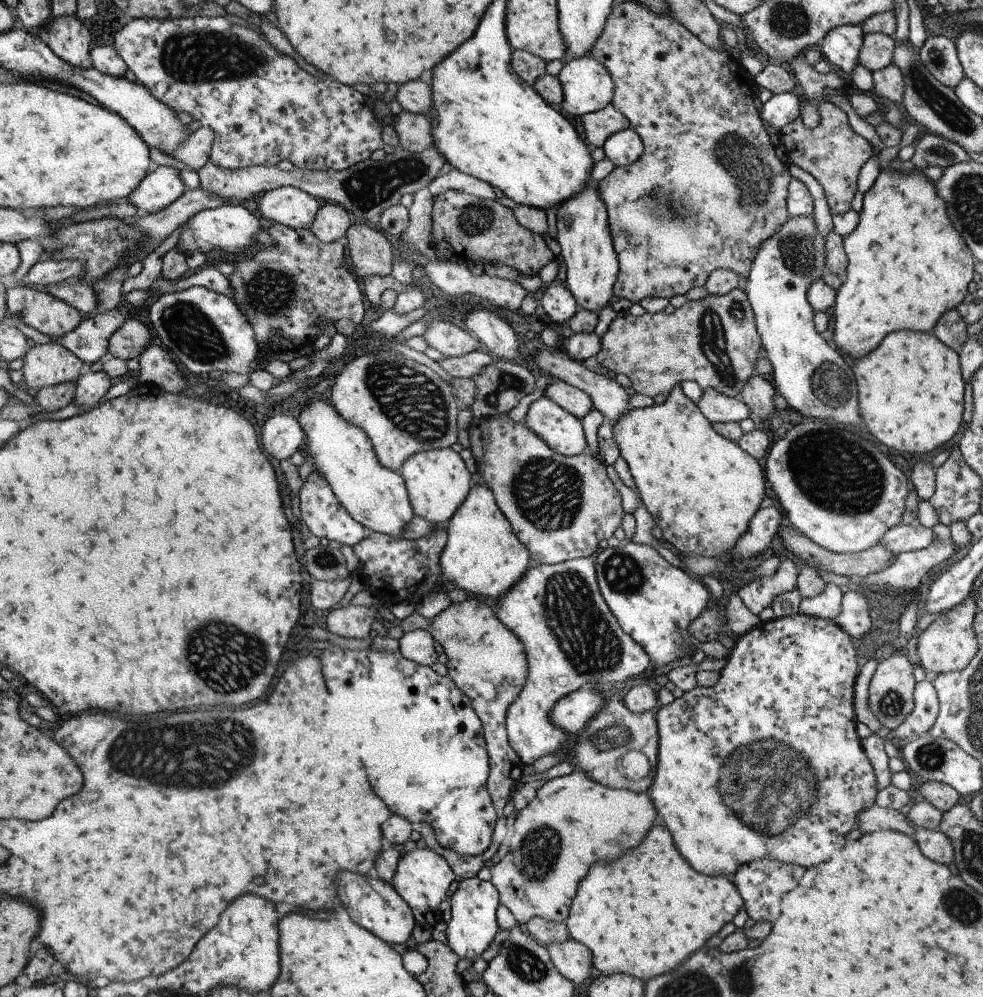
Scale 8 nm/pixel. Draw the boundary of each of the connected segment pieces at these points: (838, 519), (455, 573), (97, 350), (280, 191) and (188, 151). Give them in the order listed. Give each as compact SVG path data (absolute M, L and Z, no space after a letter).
M816 419L789 427L786 435L769 448L763 469L786 522L826 550L857 553L872 548L879 544L889 528L902 523L909 493L906 475L880 452L876 444L829 421Z
M485 483L472 484L464 502L458 506L452 518L444 523L447 529L447 543L441 554L441 573L444 582L450 580L457 588L464 589L475 597L490 597L492 600L505 595L525 575L531 554L525 544L514 534L510 521L503 515L495 501L494 493Z
M117 308L92 314L73 331L59 337L51 336L51 340L65 346L82 362L94 364L108 357L110 337L125 320L125 314L121 314Z
M292 185L264 191L256 206L267 225L280 223L295 229L308 228L321 208L318 200Z
M200 126L193 132L172 156L187 164L198 172L206 163L210 162L211 146L215 137L215 130L209 126Z

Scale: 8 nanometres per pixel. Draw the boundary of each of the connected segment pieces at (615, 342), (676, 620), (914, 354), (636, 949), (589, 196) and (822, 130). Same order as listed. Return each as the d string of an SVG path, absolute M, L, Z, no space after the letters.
M738 286L732 289L728 294L725 295L707 295L705 298L699 299L697 301L686 301L682 306L676 308L671 314L665 312L659 313L644 313L641 316L634 316L629 311L620 311L617 313L616 318L610 323L608 330L603 334L601 340L602 346L600 352L596 355L598 362L600 362L603 372L608 375L615 376L617 374L624 374L628 376L630 380L631 391L640 393L643 395L648 395L654 398L656 394L666 394L674 388L675 384L682 383L684 380L694 380L697 382L702 390L708 387L721 392L729 397L740 398L740 394L743 391L744 385L748 382L749 378L752 378L758 373L756 372L756 362L760 356L760 350L762 350L762 341L760 335L757 331L757 326L755 323L755 316L749 301L746 296L746 291L742 286Z
M630 539L618 548L607 547L599 550L593 559L601 595L617 618L622 630L646 651L650 662L663 666L672 660L692 655L692 650L697 644L690 636L689 626L708 606L708 600L710 600L708 589L702 582L668 563L651 545L641 545Z
M891 332L852 367L857 380L859 411L868 432L888 448L906 454L926 454L956 436L964 412L964 384L958 351L946 346L935 334Z
M658 821L649 828L640 844L620 854L616 860L594 863L578 885L565 923L570 938L590 949L593 968L599 974L624 973L647 981L673 971L692 952L700 950L708 938L718 934L724 924L732 922L745 905L732 876L704 876L686 864L674 844L668 827Z
M593 179L588 180L584 188L574 194L573 197L564 199L560 204L554 206L555 210L555 238L560 244L561 255L567 266L567 279L565 285L574 295L580 308L597 314L604 307L608 307L608 301L613 295L613 284L619 271L618 257L613 245L612 235L609 227L609 213L607 213L606 203L601 199L598 184Z
M824 101L819 104L821 119L814 128L807 129L799 116L794 122L783 126L778 134L780 143L790 152L792 162L812 174L822 184L831 214L844 214L851 209L850 202L857 191L860 168L874 154L873 145L854 132L846 114L834 103Z

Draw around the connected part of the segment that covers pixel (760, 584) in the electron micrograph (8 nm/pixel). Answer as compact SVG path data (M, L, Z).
M789 553L786 554L788 558L779 556L781 563L773 575L754 577L738 589L737 595L752 614L758 615L764 608L771 607L778 594L797 589L799 570L795 560Z

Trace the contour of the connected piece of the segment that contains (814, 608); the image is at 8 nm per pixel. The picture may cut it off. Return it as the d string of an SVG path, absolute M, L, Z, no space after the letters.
M827 583L825 591L814 598L803 597L799 612L808 616L823 619L835 619L842 612L840 587L834 583Z

